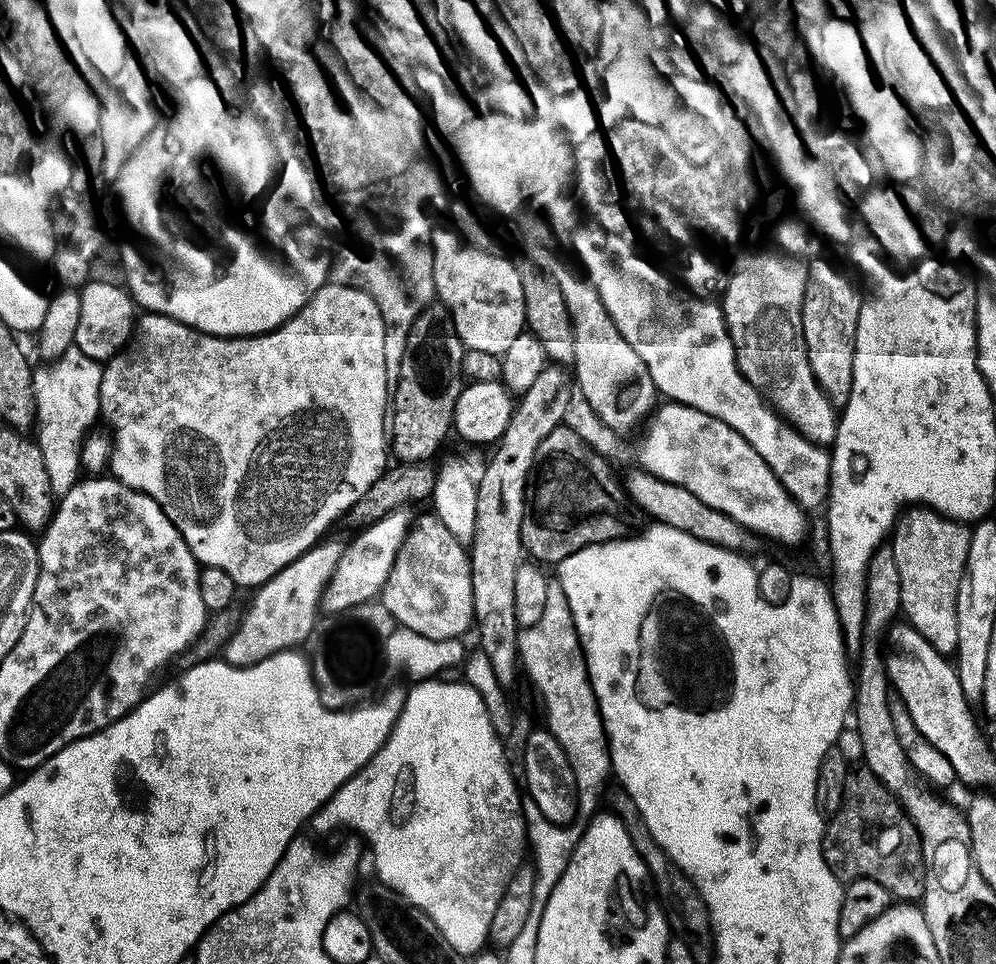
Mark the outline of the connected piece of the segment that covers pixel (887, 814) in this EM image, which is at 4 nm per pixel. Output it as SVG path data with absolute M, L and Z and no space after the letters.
M860 766L858 770L849 771L848 780L844 783L844 800L840 803L837 812L831 813L830 819L827 821L824 829L824 857L826 858L826 866L830 866L830 870L842 882L849 880L857 880L858 878L870 878L874 882L882 882L882 886L886 886L886 890L891 892L893 897L900 902L916 902L923 897L924 894L924 878L926 869L924 867L924 851L920 845L920 833L916 827L912 825L912 819L905 814L903 806L896 801L892 791L883 784L883 782L875 776L868 768Z

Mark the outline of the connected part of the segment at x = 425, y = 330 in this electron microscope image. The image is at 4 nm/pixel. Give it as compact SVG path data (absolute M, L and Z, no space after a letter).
M439 302L422 309L412 330L416 335L411 337L402 358L400 377L390 396L390 452L397 461L406 464L433 459L431 456L439 450L448 432L450 436L454 406L465 385L460 363L466 349L454 331L448 309Z

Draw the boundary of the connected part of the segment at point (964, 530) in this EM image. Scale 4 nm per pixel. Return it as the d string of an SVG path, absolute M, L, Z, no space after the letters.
M913 505L899 513L890 536L890 546L894 550L894 562L897 563L898 574L901 575L901 613L920 634L939 653L948 656L957 648L956 598L958 586L962 580L966 556L971 540L971 527L961 521L951 520L931 508Z

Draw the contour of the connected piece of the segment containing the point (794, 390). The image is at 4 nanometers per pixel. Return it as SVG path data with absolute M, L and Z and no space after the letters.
M788 220L776 228L776 245L761 252L748 252L740 261L735 261L730 275L722 289L722 311L724 325L732 339L732 349L736 355L736 369L744 381L759 392L765 401L801 436L821 446L831 446L836 442L838 412L827 394L820 388L807 360L806 342L803 340L802 308L806 290L808 266L812 240L808 228L800 220Z

